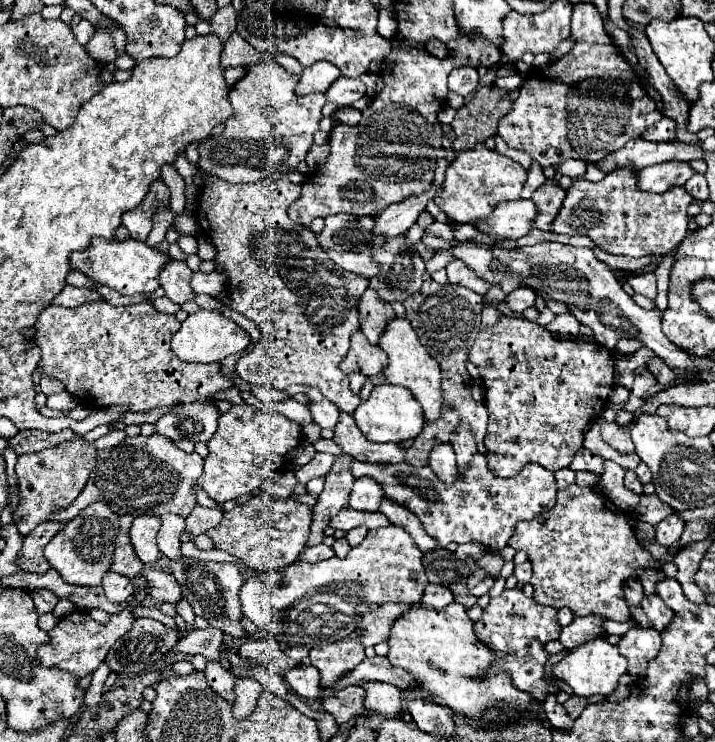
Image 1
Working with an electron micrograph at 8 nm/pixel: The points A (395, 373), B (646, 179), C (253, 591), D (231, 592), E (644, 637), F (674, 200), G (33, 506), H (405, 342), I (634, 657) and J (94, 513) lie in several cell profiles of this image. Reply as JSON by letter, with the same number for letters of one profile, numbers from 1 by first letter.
{"A":1,"B":2,"C":3,"D":4,"E":5,"F":6,"G":7,"H":1,"I":5,"J":8}

